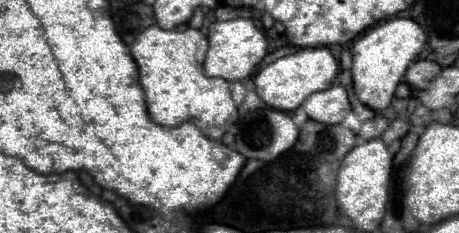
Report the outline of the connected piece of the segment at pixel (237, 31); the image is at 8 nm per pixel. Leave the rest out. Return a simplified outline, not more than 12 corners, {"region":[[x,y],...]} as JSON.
{"region":[[249,18],[214,22],[206,76],[246,80],[268,53]]}

